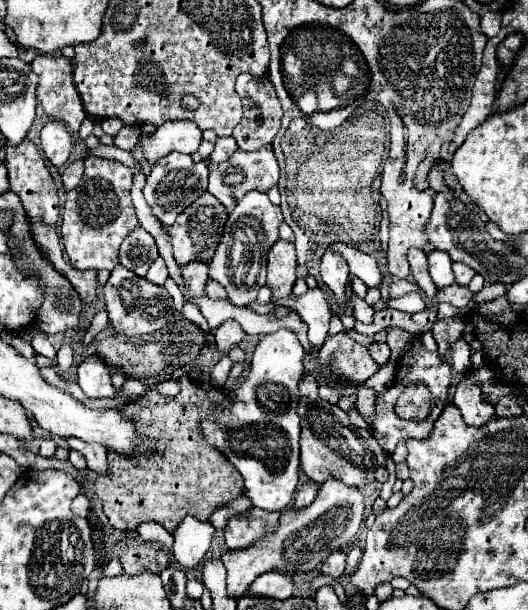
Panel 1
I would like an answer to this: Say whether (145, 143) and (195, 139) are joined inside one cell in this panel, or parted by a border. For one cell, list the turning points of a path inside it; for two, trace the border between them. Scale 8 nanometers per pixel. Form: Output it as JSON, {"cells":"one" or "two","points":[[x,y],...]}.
{"cells":"one","points":[[169,135]]}

